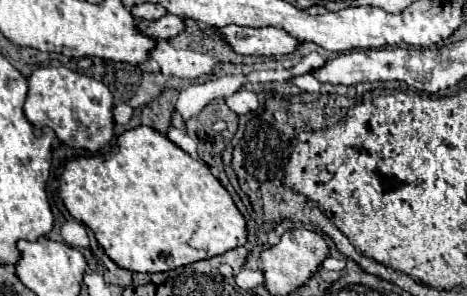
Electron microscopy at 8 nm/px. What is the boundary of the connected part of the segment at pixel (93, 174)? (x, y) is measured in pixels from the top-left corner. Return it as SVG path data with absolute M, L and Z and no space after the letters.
M146 125L124 131L118 137L118 151L68 159L60 175L60 199L74 219L92 229L106 255L128 271L160 273L246 243L246 221L210 169L178 149L166 135Z

